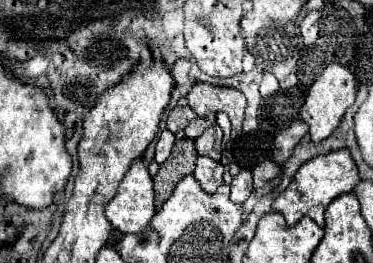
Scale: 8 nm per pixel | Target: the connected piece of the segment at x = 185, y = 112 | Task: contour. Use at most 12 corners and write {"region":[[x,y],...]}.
{"region":[[181,97],[169,111],[167,129],[185,129],[195,119],[187,99]]}

